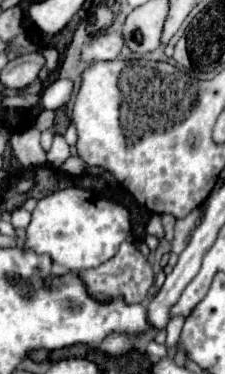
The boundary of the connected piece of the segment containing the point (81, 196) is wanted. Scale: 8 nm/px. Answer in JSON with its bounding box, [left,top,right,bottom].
[24,186,130,272]

